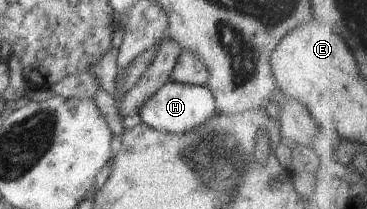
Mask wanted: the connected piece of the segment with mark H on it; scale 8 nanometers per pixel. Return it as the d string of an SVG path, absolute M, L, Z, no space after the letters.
M168 81L138 108L140 121L159 132L185 132L202 125L218 113L217 105L208 86Z

